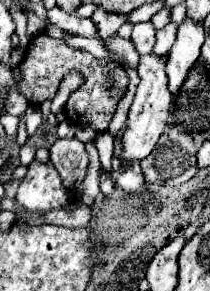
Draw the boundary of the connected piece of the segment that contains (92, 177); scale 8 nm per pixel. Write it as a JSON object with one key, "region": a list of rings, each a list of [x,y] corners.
{"region":[[[93,140],[85,142],[85,148],[87,148],[87,156],[89,156],[89,168],[87,168],[85,180],[81,182],[81,186],[75,192],[75,198],[81,204],[91,206],[95,196],[99,194],[99,168],[101,168],[101,162],[99,162],[99,154],[97,154],[97,148],[95,148]]]}

